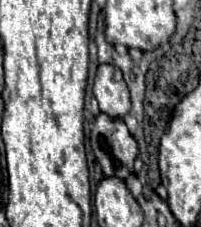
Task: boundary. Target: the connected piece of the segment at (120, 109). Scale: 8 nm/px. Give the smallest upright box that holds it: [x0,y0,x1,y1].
[93,64,131,118]

